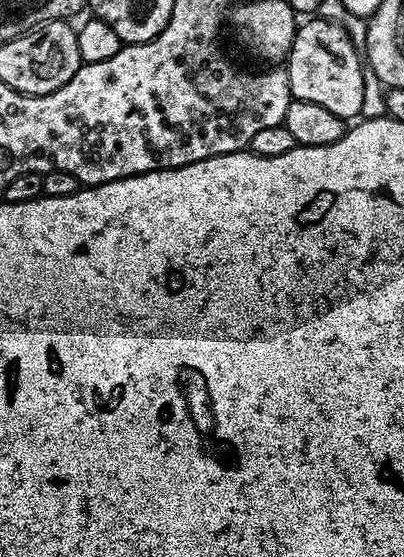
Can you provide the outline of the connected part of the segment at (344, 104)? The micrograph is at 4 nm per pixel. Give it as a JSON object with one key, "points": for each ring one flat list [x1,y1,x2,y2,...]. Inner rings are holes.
{"points":[[323,19,305,21,308,22,305,25,303,22,297,28,286,58,288,82,293,98,306,103,318,103,318,107,326,107,326,111,334,111,334,115,345,119,359,118,366,72,361,50,340,25]]}

